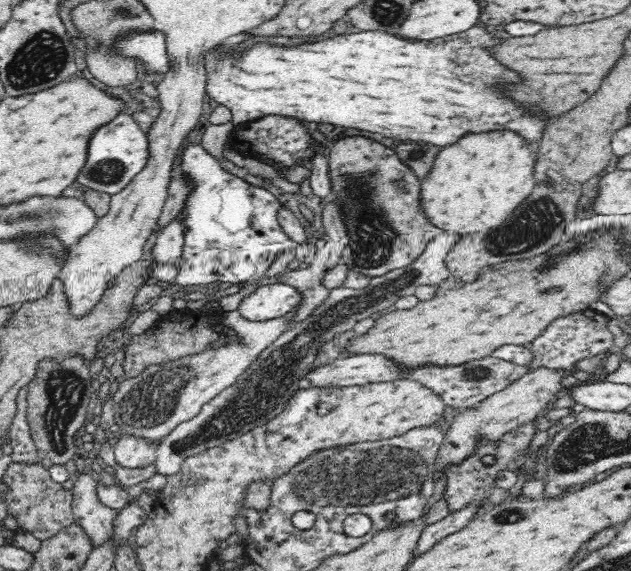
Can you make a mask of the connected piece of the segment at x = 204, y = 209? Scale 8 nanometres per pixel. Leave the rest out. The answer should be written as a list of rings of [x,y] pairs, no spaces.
[[[187,145],[182,151],[182,160],[180,163],[180,171],[183,171],[186,176],[192,181],[194,186],[193,191],[190,193],[186,204],[184,205],[184,225],[188,229],[184,237],[184,248],[182,251],[181,259],[178,261],[177,266],[179,269],[179,275],[174,280],[175,285],[187,287],[187,285],[207,285],[207,283],[215,283],[215,281],[221,281],[221,283],[233,283],[233,284],[248,284],[256,282],[266,276],[266,271],[270,267],[271,263],[275,261],[275,257],[287,249],[295,249],[299,243],[293,241],[280,226],[277,219],[277,209],[279,209],[279,200],[275,195],[271,194],[269,190],[249,183],[245,179],[241,179],[231,173],[225,172],[220,166],[217,160],[209,154],[202,145]]]

